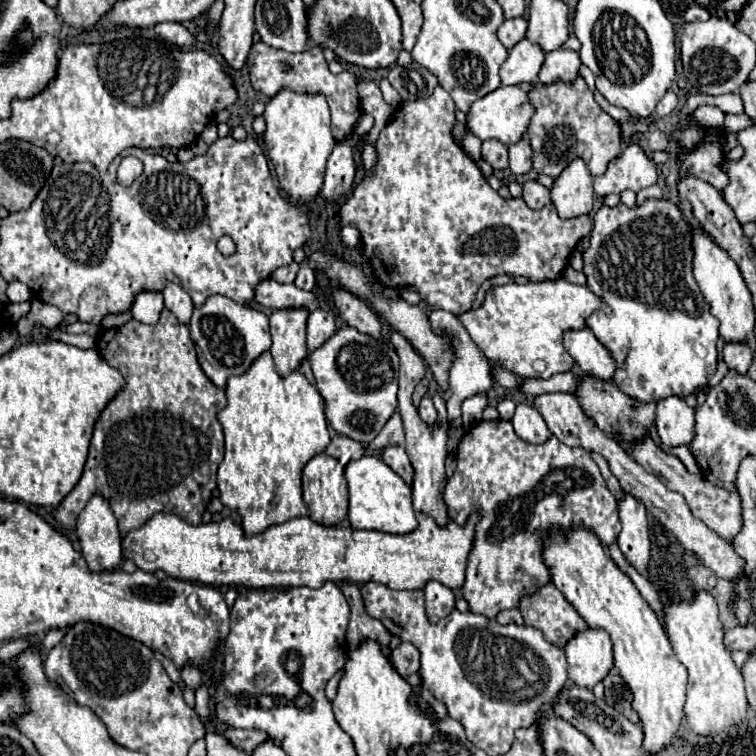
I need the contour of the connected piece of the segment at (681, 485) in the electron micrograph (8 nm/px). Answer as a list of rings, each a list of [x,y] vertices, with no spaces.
[[[644,439],[644,441],[640,441],[640,445],[632,445],[632,449],[626,449],[626,453],[636,463],[640,463],[648,473],[656,475],[668,489],[672,489],[676,493],[682,493],[682,497],[686,499],[686,505],[690,507],[692,515],[702,519],[722,539],[732,541],[732,537],[740,531],[742,517],[740,517],[740,495],[738,493],[730,493],[726,489],[720,489],[720,487],[704,481],[704,475],[688,473],[686,467],[682,465],[682,461],[676,455],[670,455],[670,453],[662,451],[652,439]]]

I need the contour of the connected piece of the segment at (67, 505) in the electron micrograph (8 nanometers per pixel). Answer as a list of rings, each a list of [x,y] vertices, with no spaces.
[[[168,309],[162,311],[160,321],[158,321],[156,325],[144,325],[144,323],[132,319],[132,321],[126,323],[124,327],[116,329],[116,331],[112,333],[112,339],[110,339],[110,331],[104,333],[104,335],[100,335],[100,337],[98,337],[98,349],[100,349],[100,355],[108,361],[108,365],[112,365],[114,369],[118,369],[118,371],[124,375],[126,385],[124,385],[124,389],[108,403],[108,407],[102,411],[102,415],[100,415],[100,419],[98,419],[98,423],[96,423],[96,427],[94,427],[94,435],[92,435],[92,441],[90,441],[90,455],[88,455],[88,461],[86,461],[86,465],[84,465],[82,479],[80,479],[78,485],[62,499],[62,503],[52,511],[52,517],[54,517],[62,527],[74,529],[76,519],[78,519],[78,513],[86,507],[86,503],[90,501],[90,497],[92,497],[92,495],[102,495],[102,497],[110,503],[110,507],[112,507],[112,511],[114,511],[114,517],[116,517],[116,521],[118,521],[118,529],[120,529],[120,535],[122,535],[122,537],[124,537],[128,531],[142,527],[152,515],[162,513],[162,511],[164,511],[164,513],[174,513],[174,515],[178,515],[180,519],[184,519],[186,523],[190,523],[190,525],[200,525],[202,513],[204,513],[206,505],[210,503],[212,491],[216,489],[216,469],[218,469],[218,465],[220,465],[220,461],[222,461],[222,457],[224,457],[224,433],[222,433],[222,425],[220,425],[220,421],[218,421],[218,417],[216,417],[218,411],[222,411],[224,405],[226,405],[226,393],[224,393],[224,389],[216,387],[216,385],[204,375],[204,371],[202,371],[200,365],[198,365],[196,351],[194,351],[194,343],[192,343],[192,339],[190,339],[188,327],[186,327],[184,323],[180,323]]]

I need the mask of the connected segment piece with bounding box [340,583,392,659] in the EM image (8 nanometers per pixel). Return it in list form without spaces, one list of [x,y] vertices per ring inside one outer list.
[[[342,583],[340,585],[342,593],[346,595],[348,599],[348,605],[352,609],[352,615],[350,615],[350,623],[348,623],[348,633],[346,633],[346,643],[348,643],[348,649],[356,649],[364,639],[372,639],[376,643],[380,643],[382,647],[382,653],[390,659],[392,655],[392,649],[390,649],[390,633],[388,629],[374,617],[370,617],[364,609],[364,601],[362,601],[362,595],[360,595],[360,589],[352,583]]]

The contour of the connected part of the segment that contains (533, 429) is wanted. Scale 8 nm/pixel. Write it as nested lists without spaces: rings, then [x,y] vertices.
[[[518,405],[516,407],[516,413],[512,417],[512,425],[514,425],[514,431],[520,439],[524,439],[526,443],[544,443],[550,439],[550,431],[544,423],[544,417],[540,415],[540,411],[532,405]]]

